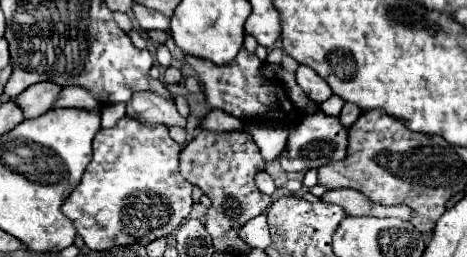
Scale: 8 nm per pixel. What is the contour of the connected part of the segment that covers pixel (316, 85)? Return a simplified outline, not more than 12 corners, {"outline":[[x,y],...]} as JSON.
{"outline":[[310,66],[296,70],[296,82],[306,96],[322,104],[332,88]]}

